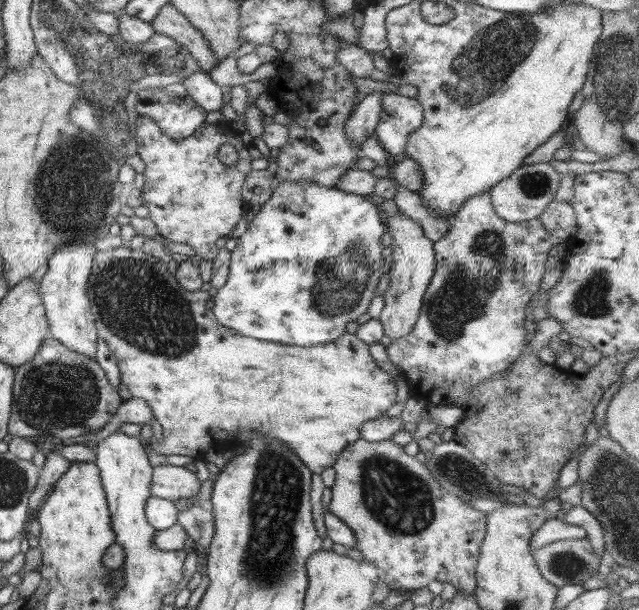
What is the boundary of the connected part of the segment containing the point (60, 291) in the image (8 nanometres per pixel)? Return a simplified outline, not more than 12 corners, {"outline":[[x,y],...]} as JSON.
{"outline":[[65,244],[39,284],[50,336],[95,359],[97,246]]}

